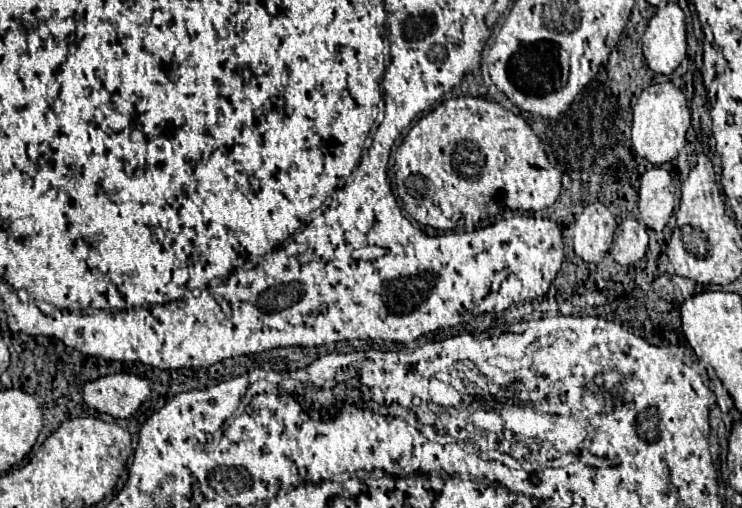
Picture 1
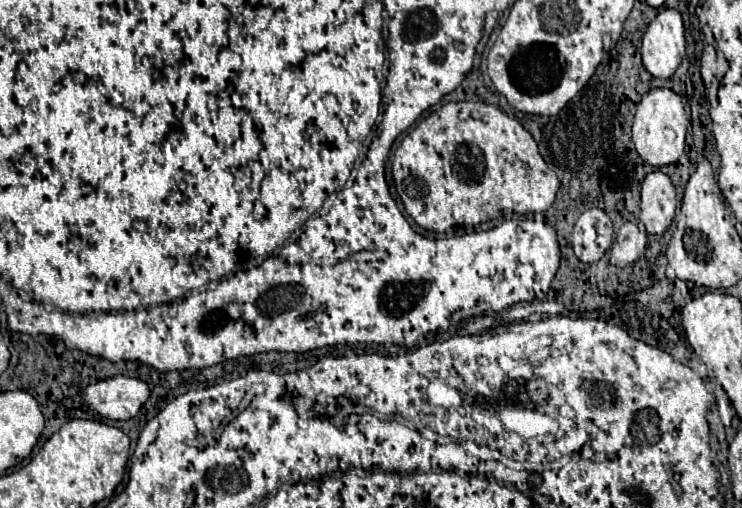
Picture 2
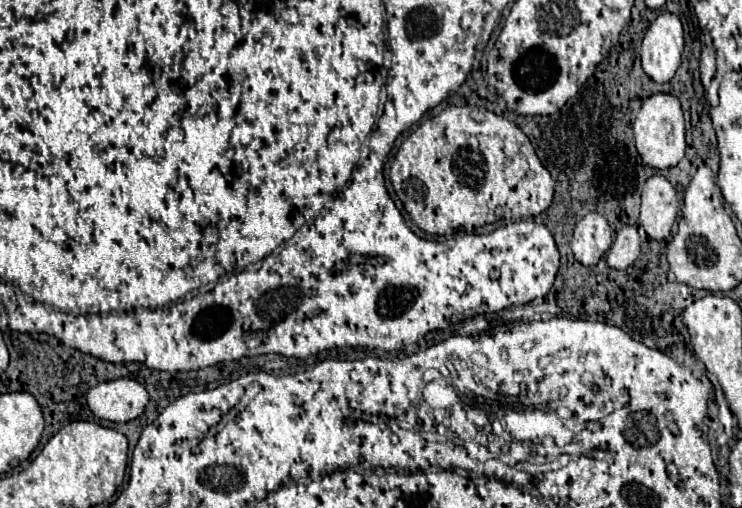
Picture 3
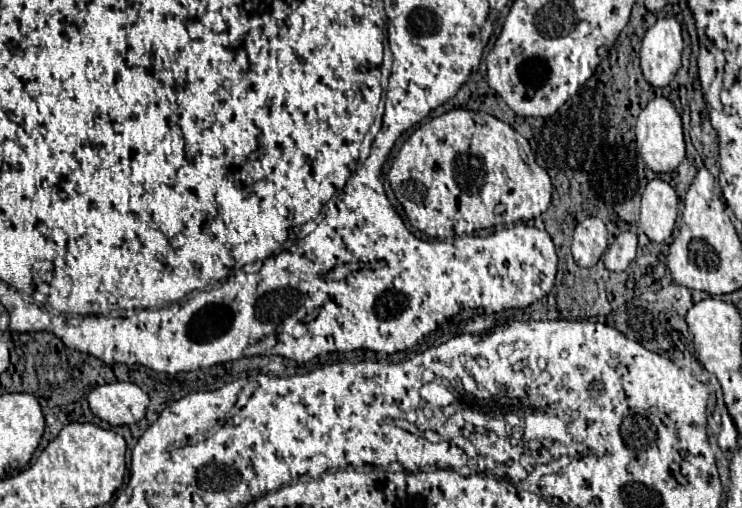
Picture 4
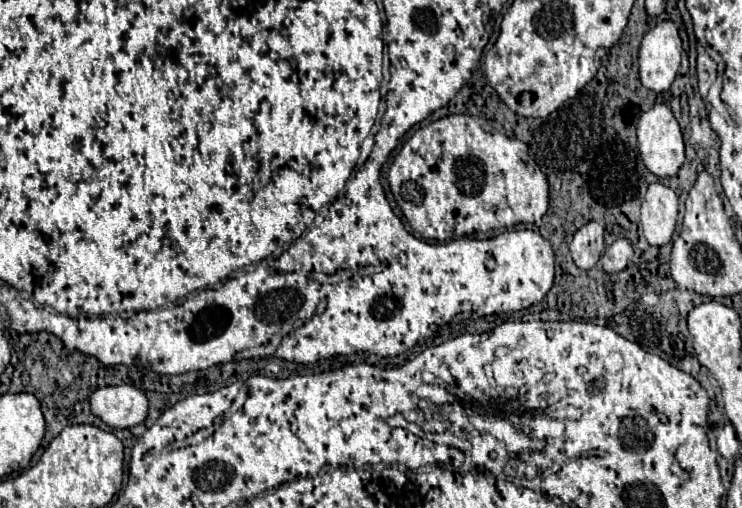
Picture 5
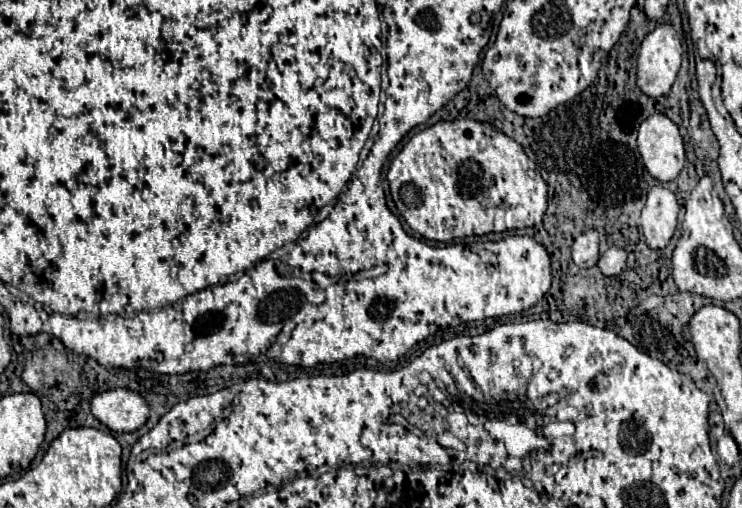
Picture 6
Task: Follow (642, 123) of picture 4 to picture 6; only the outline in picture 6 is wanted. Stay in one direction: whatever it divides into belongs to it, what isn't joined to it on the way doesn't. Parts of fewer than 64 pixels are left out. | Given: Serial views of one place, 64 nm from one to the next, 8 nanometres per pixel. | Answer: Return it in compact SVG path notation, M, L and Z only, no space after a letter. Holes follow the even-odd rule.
M664 112L650 114L640 124L638 150L646 170L660 182L674 180L686 162L680 130Z

